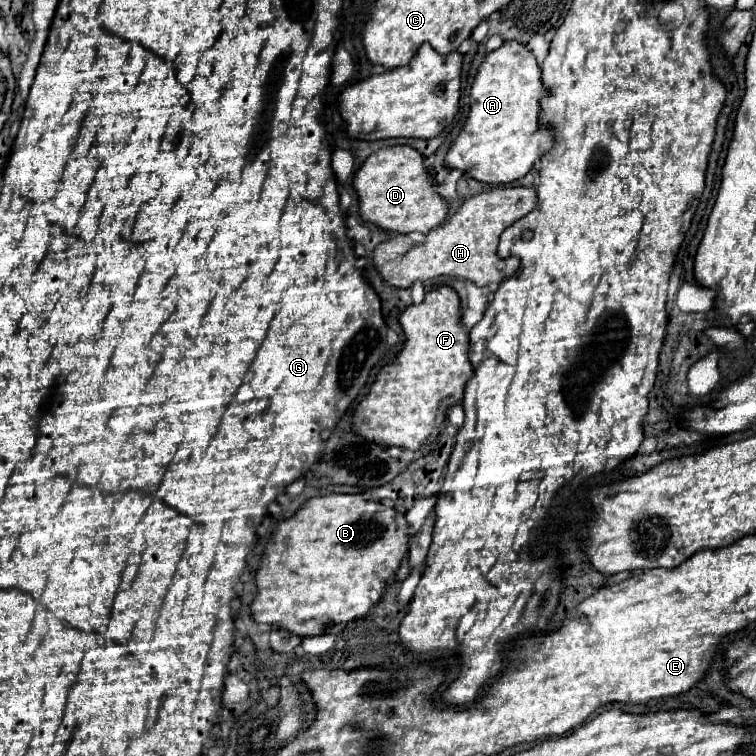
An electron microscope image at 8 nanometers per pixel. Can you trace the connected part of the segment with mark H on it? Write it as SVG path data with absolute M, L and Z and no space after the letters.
M494 187L490 191L478 193L466 199L460 205L460 209L450 219L444 221L444 225L438 225L430 233L392 235L384 243L380 243L374 251L374 265L382 273L382 277L394 287L410 287L416 281L426 281L440 275L462 277L480 287L490 285L490 283L502 283L504 279L512 277L518 271L518 259L500 259L496 253L498 239L506 227L510 227L514 221L528 215L536 207L536 201L538 201L538 193L534 187Z

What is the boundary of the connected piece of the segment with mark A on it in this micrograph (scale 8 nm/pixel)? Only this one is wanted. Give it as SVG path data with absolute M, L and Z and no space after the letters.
M506 41L500 49L488 53L470 91L468 121L450 147L446 165L450 169L462 169L490 185L524 177L534 161L554 143L552 127L540 125L540 99L546 95L548 89L540 79L538 61L526 45Z

